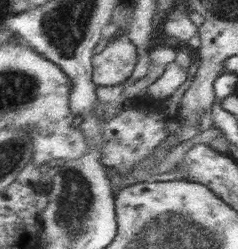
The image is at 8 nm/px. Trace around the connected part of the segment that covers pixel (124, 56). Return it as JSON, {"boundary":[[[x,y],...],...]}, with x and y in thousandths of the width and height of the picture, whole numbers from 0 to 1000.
{"boundary":[[[521,124],[429,213],[395,229],[399,329],[437,349],[513,341],[563,301],[580,253],[580,181],[563,181],[538,149],[538,124]]]}

